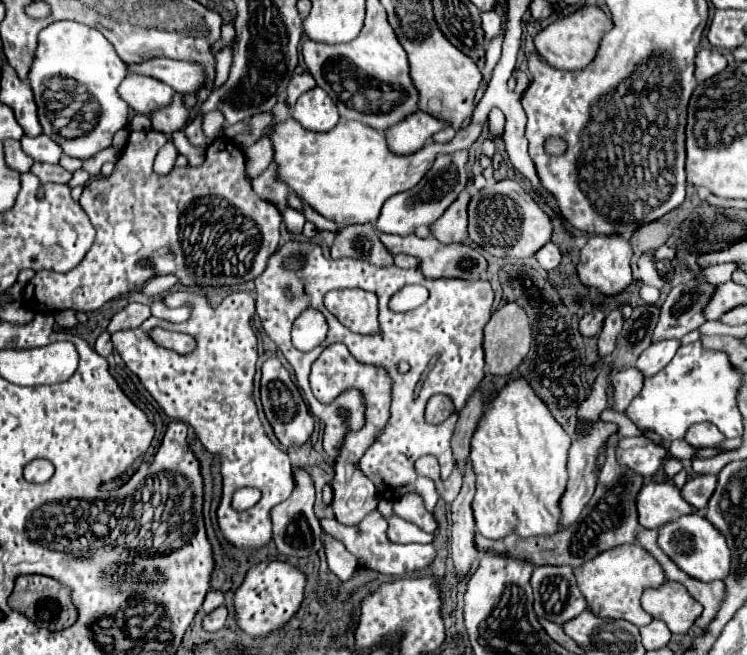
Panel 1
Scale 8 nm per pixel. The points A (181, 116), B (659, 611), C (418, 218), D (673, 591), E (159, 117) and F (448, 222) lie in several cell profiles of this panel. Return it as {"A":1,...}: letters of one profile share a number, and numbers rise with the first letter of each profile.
{"A":1,"B":2,"C":3,"D":2,"E":1,"F":4}

